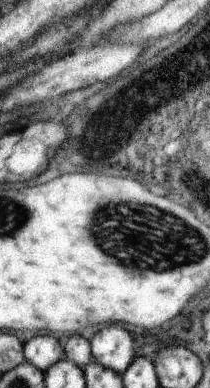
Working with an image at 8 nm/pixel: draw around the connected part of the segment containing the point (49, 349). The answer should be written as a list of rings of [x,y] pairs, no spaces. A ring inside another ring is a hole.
[[[38,335],[23,345],[26,361],[45,372],[54,362],[64,358],[63,347],[52,335]]]

